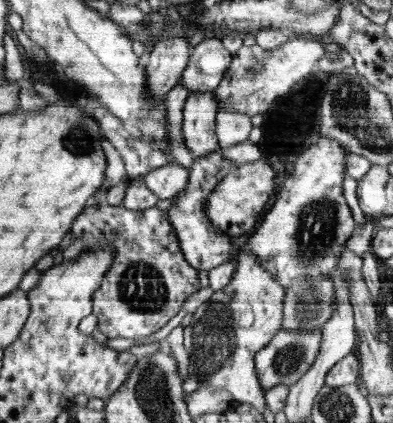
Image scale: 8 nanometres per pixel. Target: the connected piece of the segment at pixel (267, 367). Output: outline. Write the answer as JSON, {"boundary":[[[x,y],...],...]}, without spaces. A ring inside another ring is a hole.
{"boundary":[[[282,331],[268,346],[259,350],[253,357],[258,379],[263,387],[263,392],[278,384],[290,388],[310,369],[315,362],[321,344],[321,331]]]}

